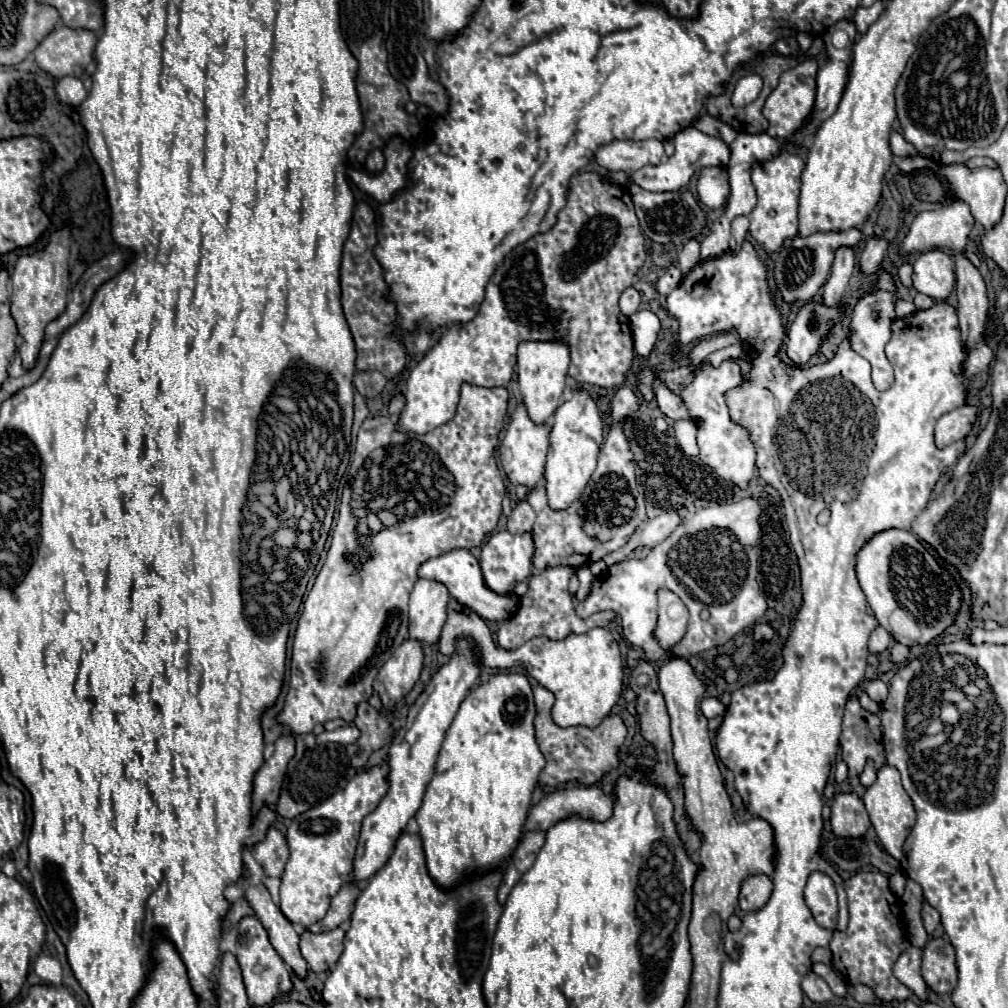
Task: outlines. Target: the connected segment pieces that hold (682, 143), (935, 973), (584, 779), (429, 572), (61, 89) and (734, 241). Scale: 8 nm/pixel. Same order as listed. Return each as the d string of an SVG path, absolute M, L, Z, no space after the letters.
M687 127L683 131L679 131L675 137L673 137L673 143L675 143L675 155L669 157L667 161L659 163L659 165L653 165L653 167L643 167L639 171L635 171L631 175L631 181L647 191L679 191L683 189L689 179L693 177L693 173L701 167L711 167L711 165L717 165L717 167L723 167L729 163L729 147L723 139L719 137L711 137L711 135L705 135L701 131L697 131L695 127Z
M937 937L931 939L923 951L923 979L931 987L931 991L943 995L951 993L957 985L957 965L955 965L955 949L949 939Z
M543 685L535 687L535 733L537 733L537 745L547 759L547 765L543 767L539 775L539 785L543 789L557 789L569 781L577 781L581 785L593 785L597 779L601 779L605 773L617 767L617 751L625 741L627 727L619 715L607 715L601 725L597 727L559 727L551 719L551 707L555 703L555 697L549 689Z
M453 549L441 557L429 559L419 567L419 577L423 579L435 579L439 583L445 583L449 587L449 593L453 599L457 599L461 605L469 607L471 611L475 611L477 615L481 615L483 619L489 621L505 621L507 617L511 617L517 609L519 597L517 595L499 595L491 589L487 589L487 583L483 581L483 571L479 569L479 561L467 551L467 549Z
M63 77L63 79L55 81L55 93L57 93L59 101L63 101L65 105L71 105L71 107L81 105L81 101L87 97L87 91L83 89L83 83L77 77Z
M735 217L735 221L731 221L731 241L729 241L729 249L737 251L747 235L749 229L749 219L747 217Z

